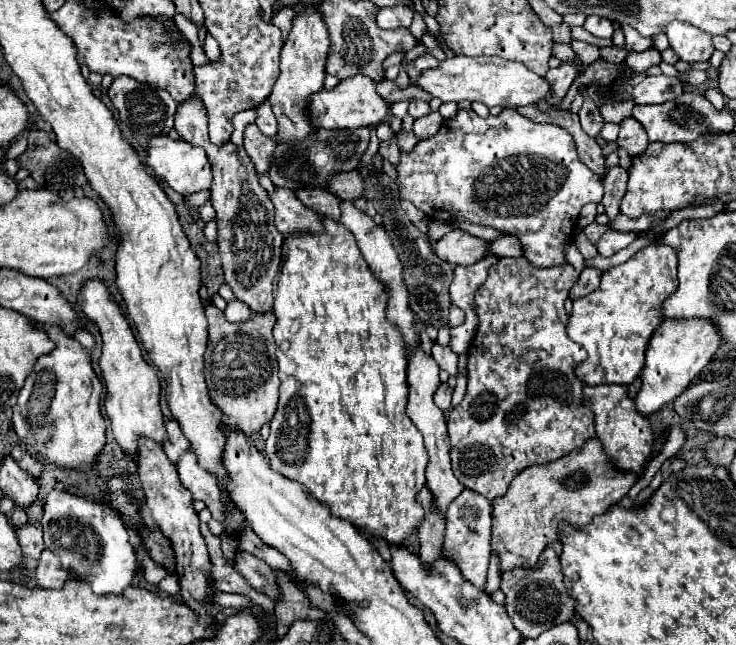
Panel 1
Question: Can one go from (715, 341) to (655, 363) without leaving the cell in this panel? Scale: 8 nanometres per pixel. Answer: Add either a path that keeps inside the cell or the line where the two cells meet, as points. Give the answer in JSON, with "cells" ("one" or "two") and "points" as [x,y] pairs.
{"cells":"one","points":[[657,360]]}

